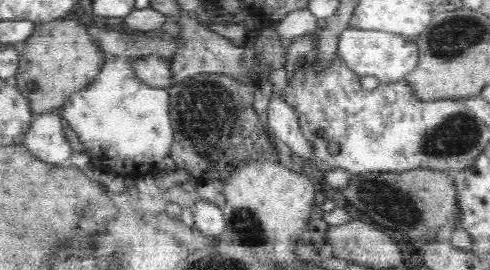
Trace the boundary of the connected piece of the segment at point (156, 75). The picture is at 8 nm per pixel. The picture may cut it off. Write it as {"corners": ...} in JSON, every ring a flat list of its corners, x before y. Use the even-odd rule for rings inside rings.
{"corners":[[145,56,136,61,136,78,150,87,168,88,174,82,171,61,162,56]]}

